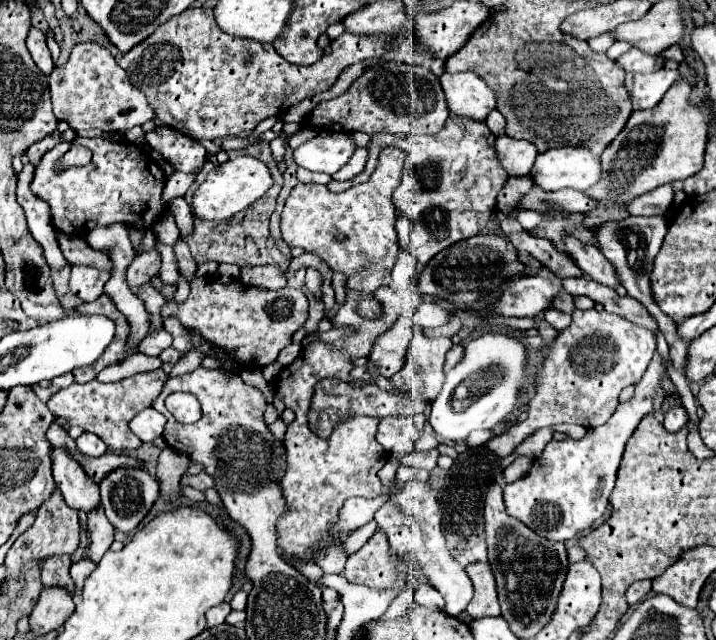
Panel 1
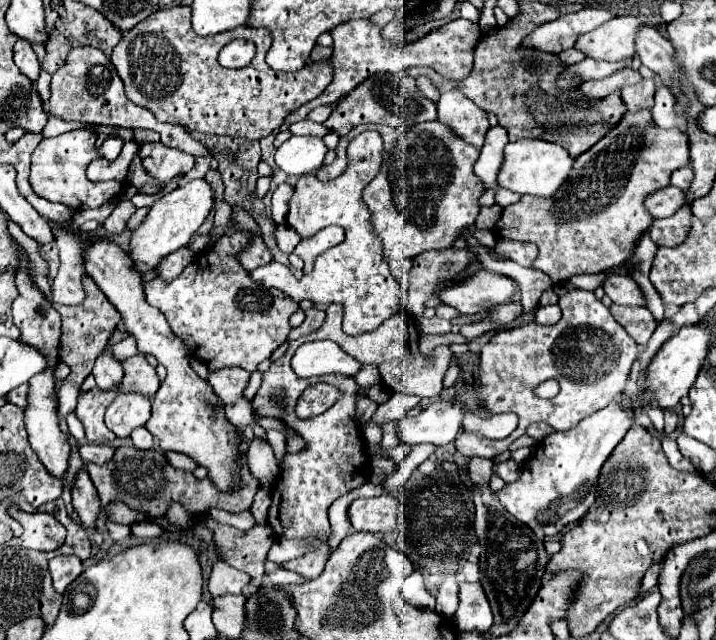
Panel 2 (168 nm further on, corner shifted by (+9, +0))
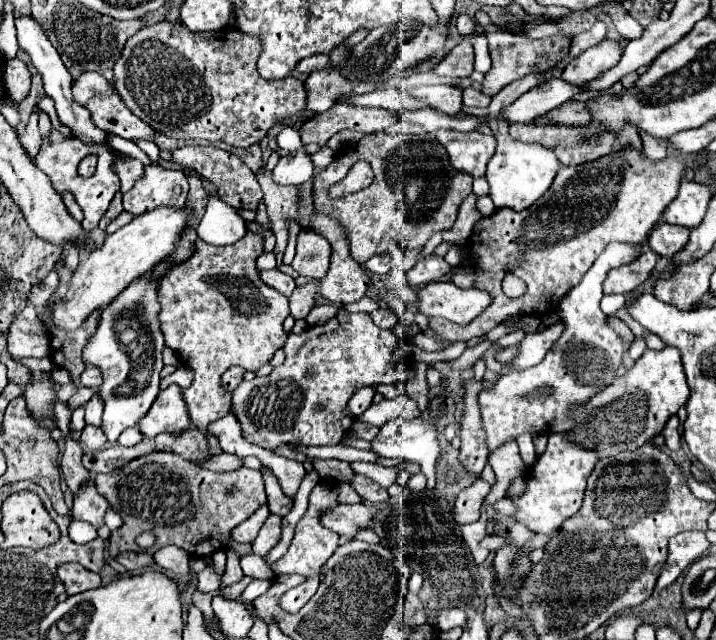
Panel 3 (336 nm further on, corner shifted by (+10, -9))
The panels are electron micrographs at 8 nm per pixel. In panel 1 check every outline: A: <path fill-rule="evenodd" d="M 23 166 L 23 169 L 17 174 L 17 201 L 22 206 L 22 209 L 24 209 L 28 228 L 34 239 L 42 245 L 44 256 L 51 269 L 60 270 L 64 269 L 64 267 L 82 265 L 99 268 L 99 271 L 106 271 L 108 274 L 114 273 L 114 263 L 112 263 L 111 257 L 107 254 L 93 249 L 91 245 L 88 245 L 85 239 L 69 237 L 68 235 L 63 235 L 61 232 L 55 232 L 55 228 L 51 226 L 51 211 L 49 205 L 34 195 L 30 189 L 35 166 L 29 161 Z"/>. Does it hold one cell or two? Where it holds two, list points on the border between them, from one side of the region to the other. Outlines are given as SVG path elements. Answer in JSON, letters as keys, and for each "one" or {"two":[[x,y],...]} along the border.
{"A":{"two":[[55,232],[61,253],[71,265]]}}

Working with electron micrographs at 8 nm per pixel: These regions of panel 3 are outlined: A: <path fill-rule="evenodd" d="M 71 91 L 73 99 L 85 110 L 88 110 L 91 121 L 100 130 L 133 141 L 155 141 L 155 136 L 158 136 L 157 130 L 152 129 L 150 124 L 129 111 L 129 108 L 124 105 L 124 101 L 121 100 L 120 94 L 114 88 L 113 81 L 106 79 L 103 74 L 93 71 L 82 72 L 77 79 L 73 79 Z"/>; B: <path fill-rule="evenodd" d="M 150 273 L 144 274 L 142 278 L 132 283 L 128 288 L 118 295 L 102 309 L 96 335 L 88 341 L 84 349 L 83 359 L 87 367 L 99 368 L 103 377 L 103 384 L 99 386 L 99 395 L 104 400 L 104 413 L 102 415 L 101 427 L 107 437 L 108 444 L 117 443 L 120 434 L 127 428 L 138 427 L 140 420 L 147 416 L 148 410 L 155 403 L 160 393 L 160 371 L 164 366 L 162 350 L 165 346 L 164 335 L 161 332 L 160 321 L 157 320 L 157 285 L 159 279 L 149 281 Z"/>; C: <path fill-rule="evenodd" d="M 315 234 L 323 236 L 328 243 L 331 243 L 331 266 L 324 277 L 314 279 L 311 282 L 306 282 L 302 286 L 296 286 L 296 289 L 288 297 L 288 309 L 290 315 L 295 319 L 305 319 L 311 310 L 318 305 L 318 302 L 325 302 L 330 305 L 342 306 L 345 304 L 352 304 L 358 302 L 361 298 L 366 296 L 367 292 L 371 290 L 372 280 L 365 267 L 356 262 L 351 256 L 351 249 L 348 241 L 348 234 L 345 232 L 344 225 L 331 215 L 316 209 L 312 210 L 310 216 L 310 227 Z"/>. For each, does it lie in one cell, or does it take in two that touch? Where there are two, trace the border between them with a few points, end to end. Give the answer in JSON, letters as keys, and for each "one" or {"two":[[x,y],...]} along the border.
{"A":"one","B":"one","C":"one"}

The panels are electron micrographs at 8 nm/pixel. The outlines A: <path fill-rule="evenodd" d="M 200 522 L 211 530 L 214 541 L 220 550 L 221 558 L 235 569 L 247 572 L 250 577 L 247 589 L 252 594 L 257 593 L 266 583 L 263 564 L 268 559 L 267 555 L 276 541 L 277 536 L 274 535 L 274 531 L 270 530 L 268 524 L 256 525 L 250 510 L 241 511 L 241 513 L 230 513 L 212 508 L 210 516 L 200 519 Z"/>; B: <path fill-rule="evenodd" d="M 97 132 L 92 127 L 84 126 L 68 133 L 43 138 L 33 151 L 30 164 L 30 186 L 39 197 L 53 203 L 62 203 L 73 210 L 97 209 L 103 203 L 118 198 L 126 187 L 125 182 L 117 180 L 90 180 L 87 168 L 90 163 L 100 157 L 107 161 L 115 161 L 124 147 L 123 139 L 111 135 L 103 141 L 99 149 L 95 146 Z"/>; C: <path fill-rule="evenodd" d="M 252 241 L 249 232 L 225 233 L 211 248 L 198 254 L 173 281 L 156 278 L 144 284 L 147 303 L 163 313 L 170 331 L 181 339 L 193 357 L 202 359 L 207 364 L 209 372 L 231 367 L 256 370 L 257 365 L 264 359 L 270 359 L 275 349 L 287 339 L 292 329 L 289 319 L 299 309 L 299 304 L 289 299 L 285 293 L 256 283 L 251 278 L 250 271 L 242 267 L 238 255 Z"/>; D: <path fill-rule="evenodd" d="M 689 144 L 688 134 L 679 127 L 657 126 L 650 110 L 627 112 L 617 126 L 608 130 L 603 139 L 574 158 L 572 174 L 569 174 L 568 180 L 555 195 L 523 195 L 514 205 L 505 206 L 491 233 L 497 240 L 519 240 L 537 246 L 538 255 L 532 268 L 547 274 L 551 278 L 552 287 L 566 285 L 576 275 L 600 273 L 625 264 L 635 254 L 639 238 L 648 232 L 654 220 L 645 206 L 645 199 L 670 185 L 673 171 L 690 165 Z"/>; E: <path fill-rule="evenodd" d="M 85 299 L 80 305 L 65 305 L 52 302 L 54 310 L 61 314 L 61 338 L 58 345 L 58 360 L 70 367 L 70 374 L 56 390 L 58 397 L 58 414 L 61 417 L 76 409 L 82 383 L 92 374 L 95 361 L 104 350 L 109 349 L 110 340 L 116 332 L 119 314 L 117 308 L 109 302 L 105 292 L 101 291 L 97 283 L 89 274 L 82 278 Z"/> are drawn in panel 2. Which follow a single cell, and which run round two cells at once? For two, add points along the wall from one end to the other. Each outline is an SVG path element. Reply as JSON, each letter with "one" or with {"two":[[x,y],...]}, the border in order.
{"A":{"two":[[210,515],[215,521],[236,526],[240,530],[247,530],[255,525]]},"B":"one","C":"one","D":"one","E":"one"}

